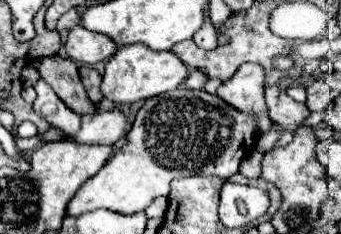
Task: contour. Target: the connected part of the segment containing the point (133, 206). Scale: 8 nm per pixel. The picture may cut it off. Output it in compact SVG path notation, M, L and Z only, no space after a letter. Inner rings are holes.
M183 86L171 92L163 92L163 96L155 96L143 102L133 122L133 128L127 134L127 142L121 148L121 154L113 154L107 160L107 164L91 180L87 180L83 188L79 188L79 192L67 204L67 214L79 216L83 212L97 210L97 208L107 208L107 210L121 212L121 214L133 214L133 212L145 210L159 196L168 197L169 184L175 178L207 174L207 176L219 176L223 180L229 180L233 174L237 174L243 158L247 158L255 150L257 140L259 140L257 116L245 114L229 106L219 96L209 94L207 90L187 90ZM241 136L247 136L249 150L233 152L233 140L243 140Z

